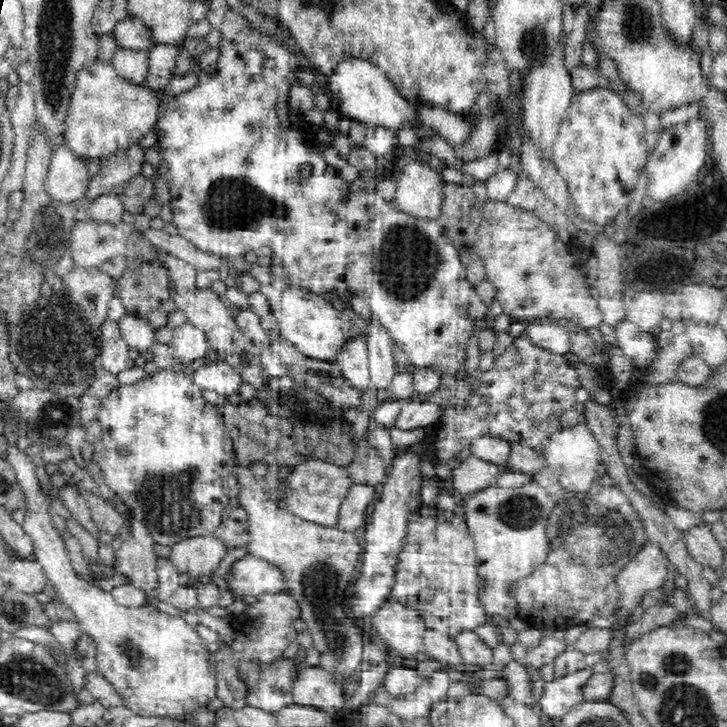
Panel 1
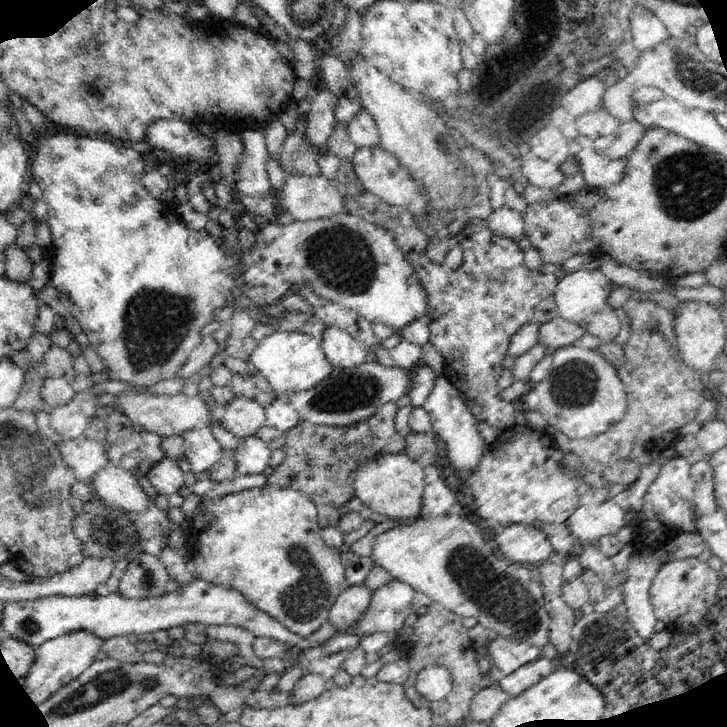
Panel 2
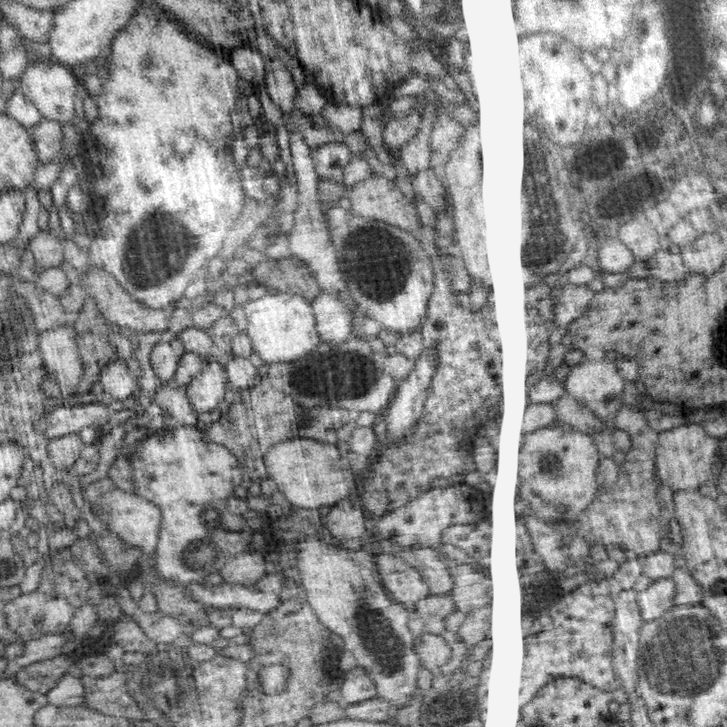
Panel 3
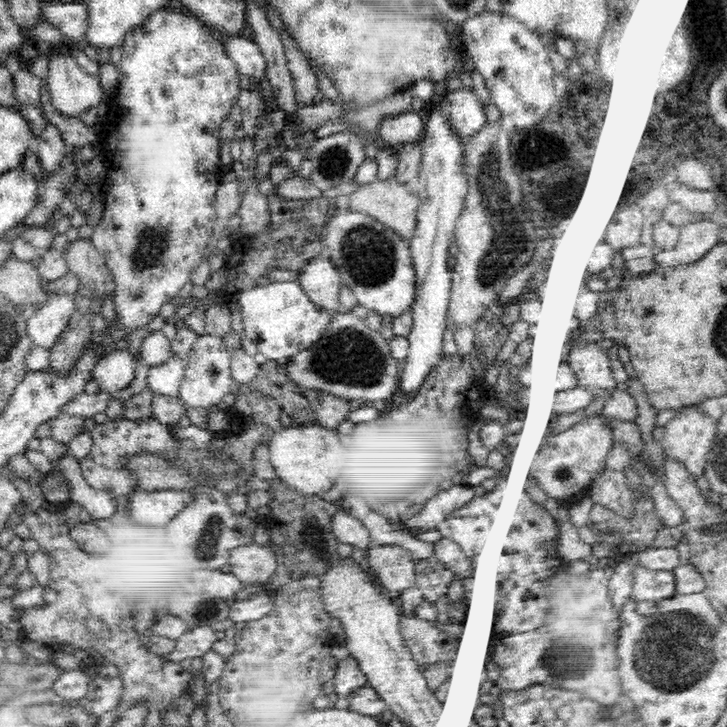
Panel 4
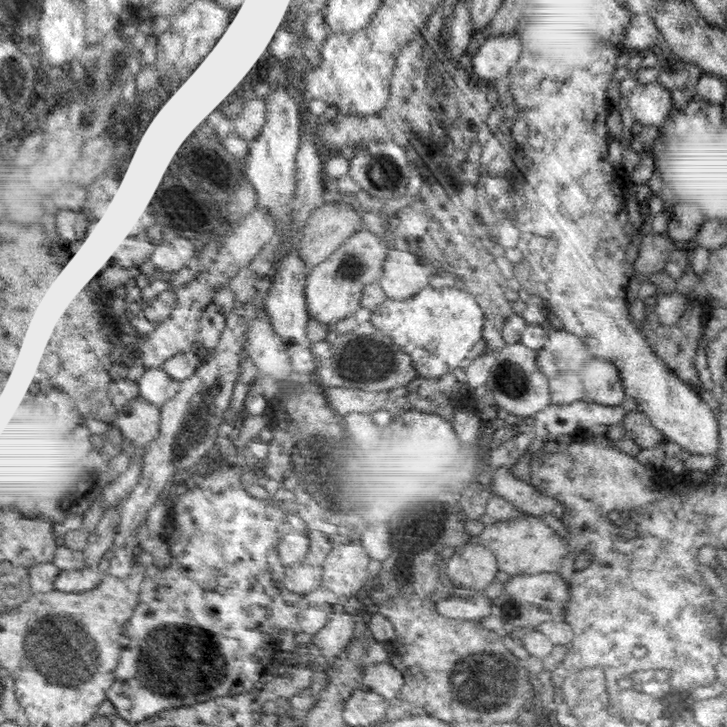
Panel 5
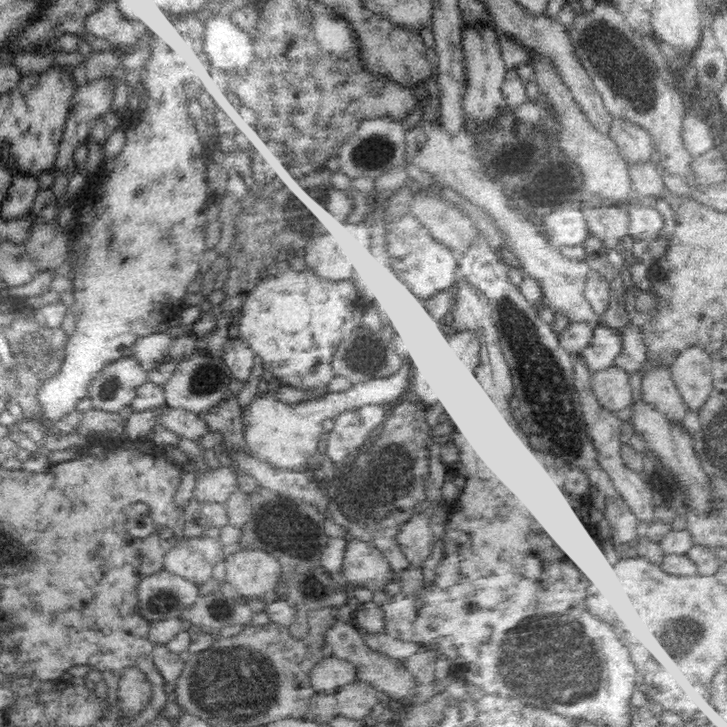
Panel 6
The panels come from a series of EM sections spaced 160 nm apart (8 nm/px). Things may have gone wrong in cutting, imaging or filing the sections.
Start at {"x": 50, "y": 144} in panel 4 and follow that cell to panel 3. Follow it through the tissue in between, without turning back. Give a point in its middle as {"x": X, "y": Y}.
{"x": 49, "y": 135}

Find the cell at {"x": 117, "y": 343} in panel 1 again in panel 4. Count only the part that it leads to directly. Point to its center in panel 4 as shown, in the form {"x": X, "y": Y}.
{"x": 46, "y": 328}

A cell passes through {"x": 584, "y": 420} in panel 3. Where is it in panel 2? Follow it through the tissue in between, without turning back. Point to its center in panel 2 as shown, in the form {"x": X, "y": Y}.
{"x": 558, "y": 334}

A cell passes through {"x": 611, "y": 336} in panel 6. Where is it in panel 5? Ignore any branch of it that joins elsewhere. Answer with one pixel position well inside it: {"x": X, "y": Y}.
{"x": 153, "y": 386}

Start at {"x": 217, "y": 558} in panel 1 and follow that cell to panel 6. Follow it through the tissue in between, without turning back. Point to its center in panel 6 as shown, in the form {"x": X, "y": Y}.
{"x": 252, "y": 573}

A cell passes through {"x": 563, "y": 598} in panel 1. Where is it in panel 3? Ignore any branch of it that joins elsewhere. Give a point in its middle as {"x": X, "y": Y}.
{"x": 627, "y": 515}

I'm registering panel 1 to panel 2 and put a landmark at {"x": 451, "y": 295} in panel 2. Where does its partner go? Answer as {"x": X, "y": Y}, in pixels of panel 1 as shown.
{"x": 474, "y": 362}

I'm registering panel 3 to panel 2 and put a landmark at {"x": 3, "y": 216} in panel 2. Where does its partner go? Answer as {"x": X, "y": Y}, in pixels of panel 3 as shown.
{"x": 66, "y": 79}

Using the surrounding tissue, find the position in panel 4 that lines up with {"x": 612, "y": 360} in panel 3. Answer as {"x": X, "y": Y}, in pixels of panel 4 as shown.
{"x": 611, "y": 363}

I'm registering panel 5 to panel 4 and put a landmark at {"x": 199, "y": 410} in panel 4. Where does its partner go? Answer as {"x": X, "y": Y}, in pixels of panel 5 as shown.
{"x": 521, "y": 421}

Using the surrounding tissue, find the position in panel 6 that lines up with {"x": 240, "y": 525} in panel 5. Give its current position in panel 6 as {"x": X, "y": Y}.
{"x": 480, "y": 532}

